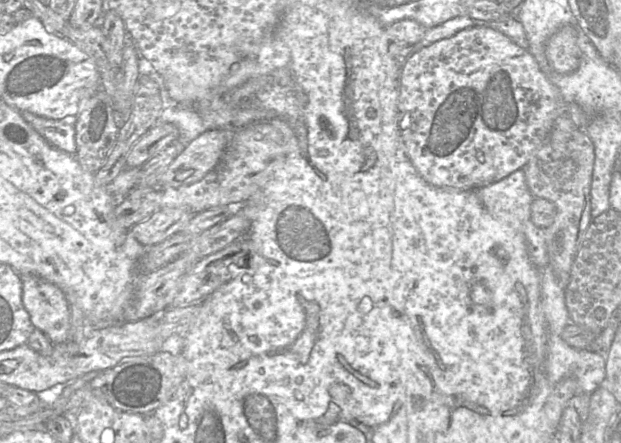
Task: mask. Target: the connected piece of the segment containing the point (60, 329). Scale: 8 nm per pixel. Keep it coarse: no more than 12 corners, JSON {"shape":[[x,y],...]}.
{"shape":[[20,275],[22,303],[52,344],[67,340],[69,303],[55,284]]}

